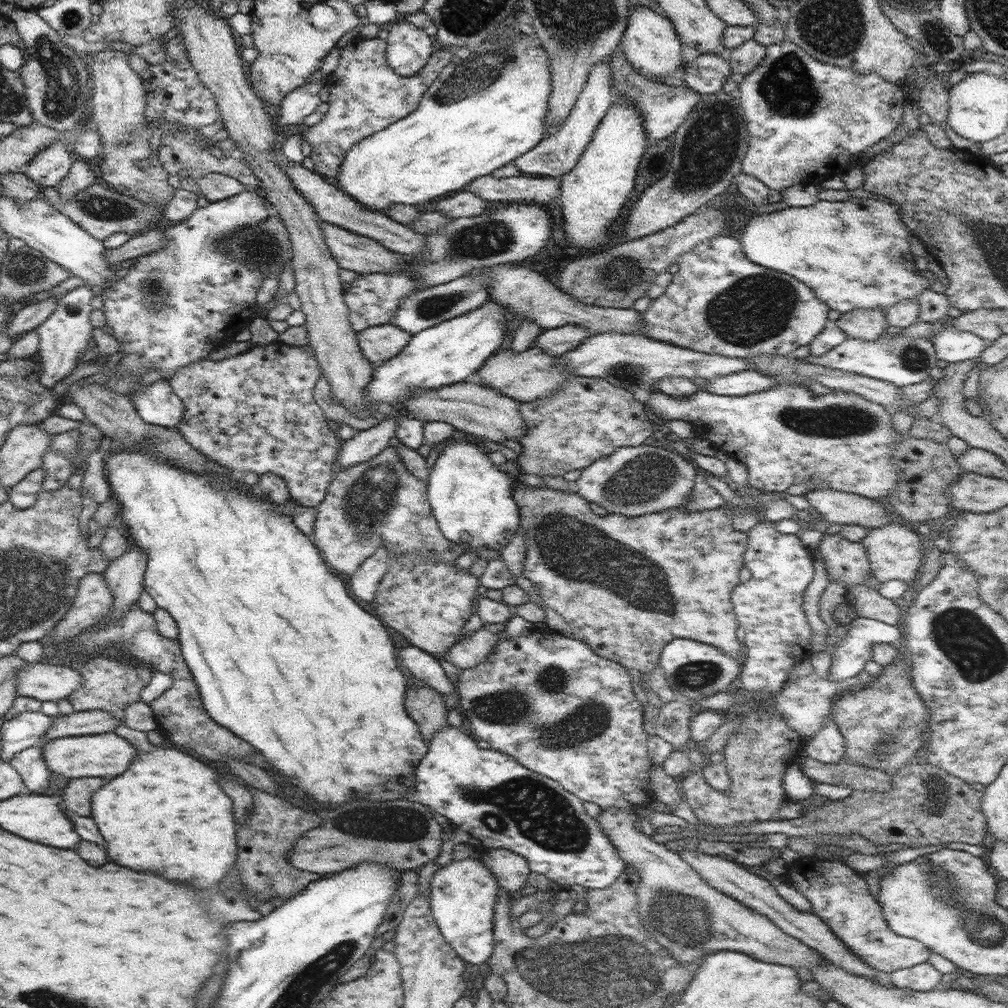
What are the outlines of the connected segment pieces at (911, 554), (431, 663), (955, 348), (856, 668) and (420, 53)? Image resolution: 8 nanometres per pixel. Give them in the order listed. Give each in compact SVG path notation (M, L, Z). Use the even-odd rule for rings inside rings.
M896 522L884 524L880 528L868 529L866 538L862 540L862 546L868 553L871 574L880 583L890 580L902 580L909 583L917 578L922 568L923 540L915 529L915 526L904 526Z
M414 646L403 648L399 652L399 657L402 658L404 668L408 668L408 672L416 680L422 680L424 684L428 684L440 694L448 695L456 691L454 684L449 681L445 670L436 657L420 651L420 648Z
M944 325L942 329L938 329L932 335L931 341L938 359L948 363L980 359L982 351L988 347L988 342L981 336L973 332L962 331L952 325Z
M857 617L849 624L850 628L846 633L846 637L832 649L831 665L828 672L830 672L830 680L848 680L848 678L854 678L857 674L860 674L862 670L865 670L866 662L872 660L871 647L878 642L885 644L894 644L898 641L902 641L902 629L900 626L892 626L873 620L870 618Z
M397 19L388 32L386 58L396 74L414 76L424 68L436 47L422 28Z

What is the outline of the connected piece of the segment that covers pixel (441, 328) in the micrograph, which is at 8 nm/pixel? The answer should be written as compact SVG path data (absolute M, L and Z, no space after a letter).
M488 300L480 308L413 334L408 344L404 345L404 350L385 360L382 365L377 364L377 367L374 367L372 381L366 387L364 396L377 407L380 402L386 402L386 404L404 402L406 396L410 396L414 390L420 390L420 388L438 390L440 387L465 381L468 376L477 372L485 360L501 346L508 330L506 312L506 308L502 304Z

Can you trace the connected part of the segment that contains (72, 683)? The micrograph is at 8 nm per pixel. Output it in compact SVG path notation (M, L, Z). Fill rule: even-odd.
M42 662L28 663L18 671L18 696L54 701L68 698L70 693L82 687L82 676L74 665L50 665Z

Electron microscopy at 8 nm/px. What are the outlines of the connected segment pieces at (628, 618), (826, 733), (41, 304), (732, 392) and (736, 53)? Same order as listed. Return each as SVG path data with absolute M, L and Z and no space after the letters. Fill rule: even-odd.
M546 486L526 487L514 490L514 500L518 503L520 525L526 529L526 552L525 565L522 577L528 578L538 588L538 593L542 598L542 603L560 616L568 623L575 639L582 640L588 644L596 654L622 664L627 669L636 668L641 673L651 674L660 664L662 650L675 639L696 640L697 642L708 644L718 648L720 653L737 660L739 657L741 642L740 629L737 625L737 617L731 602L730 594L741 581L739 571L742 569L744 551L748 544L747 532L736 530L732 526L736 510L731 506L727 508L714 508L714 510L700 510L689 512L684 507L676 510L662 510L662 512L652 512L642 516L630 518L622 514L608 513L606 516L596 515L590 509L590 503L578 492L562 492L562 490L552 490ZM656 574L664 576L664 582L658 586L670 586L670 588L658 588L660 598L656 598Z
M830 714L825 726L805 746L805 755L825 763L840 763L844 761L845 744Z
M52 295L45 300L38 301L36 304L23 307L14 314L15 317L12 322L6 325L3 330L13 339L34 330L36 326L40 326L42 322L50 317L56 309L56 303L58 303L58 298Z
M754 369L735 372L735 374L719 377L706 383L708 392L728 396L746 396L754 392L764 392L780 384L778 380Z
M756 39L747 40L740 46L727 51L726 59L732 68L732 77L739 83L760 64L765 52L766 46L762 46Z

